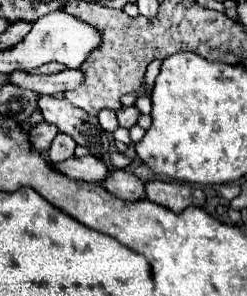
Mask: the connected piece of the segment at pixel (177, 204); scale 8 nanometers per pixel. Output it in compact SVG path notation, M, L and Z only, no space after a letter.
M144 181L146 199L164 205L176 213L184 211L188 205L202 207L206 201L206 195L202 189L192 185L180 185L180 183L166 183L166 181Z

